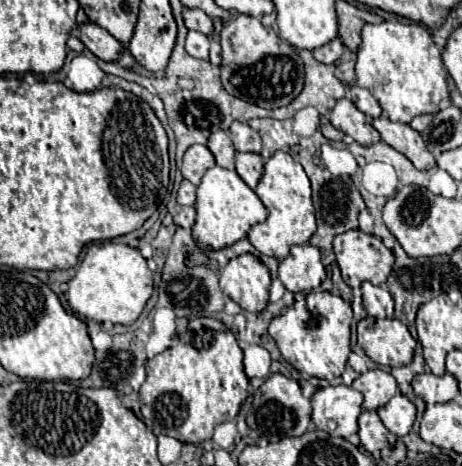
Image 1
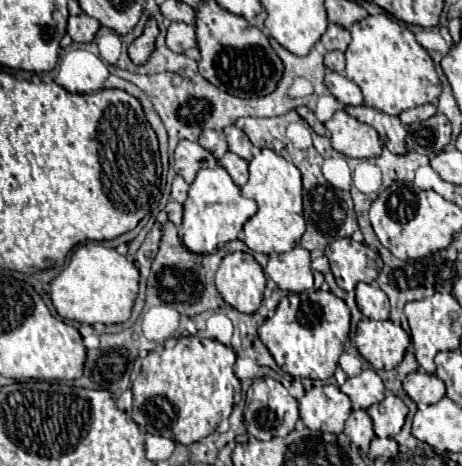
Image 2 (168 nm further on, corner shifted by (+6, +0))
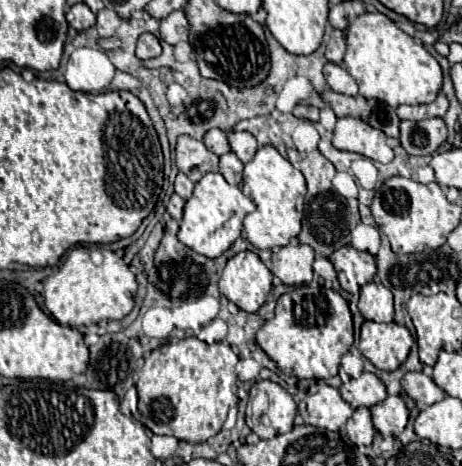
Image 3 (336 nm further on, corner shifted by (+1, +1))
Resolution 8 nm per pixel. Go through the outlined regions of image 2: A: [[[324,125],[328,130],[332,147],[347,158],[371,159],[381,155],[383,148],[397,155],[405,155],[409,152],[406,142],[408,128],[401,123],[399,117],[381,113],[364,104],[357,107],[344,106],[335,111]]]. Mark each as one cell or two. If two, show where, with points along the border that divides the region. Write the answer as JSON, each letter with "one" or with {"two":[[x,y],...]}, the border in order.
{"A":{"two":[[344,107],[354,118],[372,126],[384,147]]}}

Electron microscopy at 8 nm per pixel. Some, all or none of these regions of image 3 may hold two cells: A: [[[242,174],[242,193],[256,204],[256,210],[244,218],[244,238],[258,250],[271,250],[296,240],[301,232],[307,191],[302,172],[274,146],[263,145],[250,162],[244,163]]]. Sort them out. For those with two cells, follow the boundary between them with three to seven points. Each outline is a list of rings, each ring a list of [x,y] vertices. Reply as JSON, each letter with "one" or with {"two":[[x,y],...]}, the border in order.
{"A":"one"}

